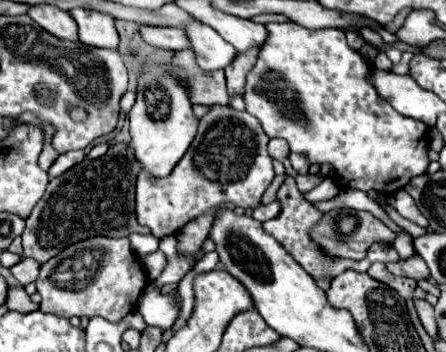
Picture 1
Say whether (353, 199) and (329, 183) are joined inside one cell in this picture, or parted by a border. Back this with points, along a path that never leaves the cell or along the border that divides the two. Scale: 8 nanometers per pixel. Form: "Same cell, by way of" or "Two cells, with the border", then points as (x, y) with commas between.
Two cells, with the border (312, 204), (332, 200), (341, 192), (341, 189)

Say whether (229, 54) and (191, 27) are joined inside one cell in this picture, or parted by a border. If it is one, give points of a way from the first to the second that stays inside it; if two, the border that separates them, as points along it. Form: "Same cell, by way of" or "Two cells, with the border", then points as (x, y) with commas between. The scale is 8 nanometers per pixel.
Same cell, by way of (210, 40)

